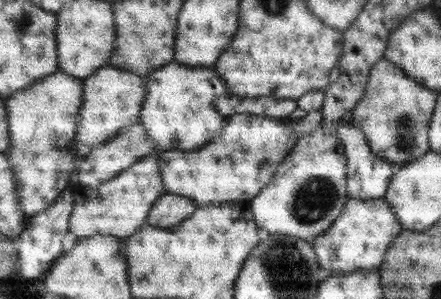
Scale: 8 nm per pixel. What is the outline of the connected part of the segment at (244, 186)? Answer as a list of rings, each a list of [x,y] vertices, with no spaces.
[[[252,113],[230,115],[219,135],[197,150],[156,151],[164,191],[191,199],[196,208],[235,200],[249,201],[271,181],[295,138],[282,118]]]

